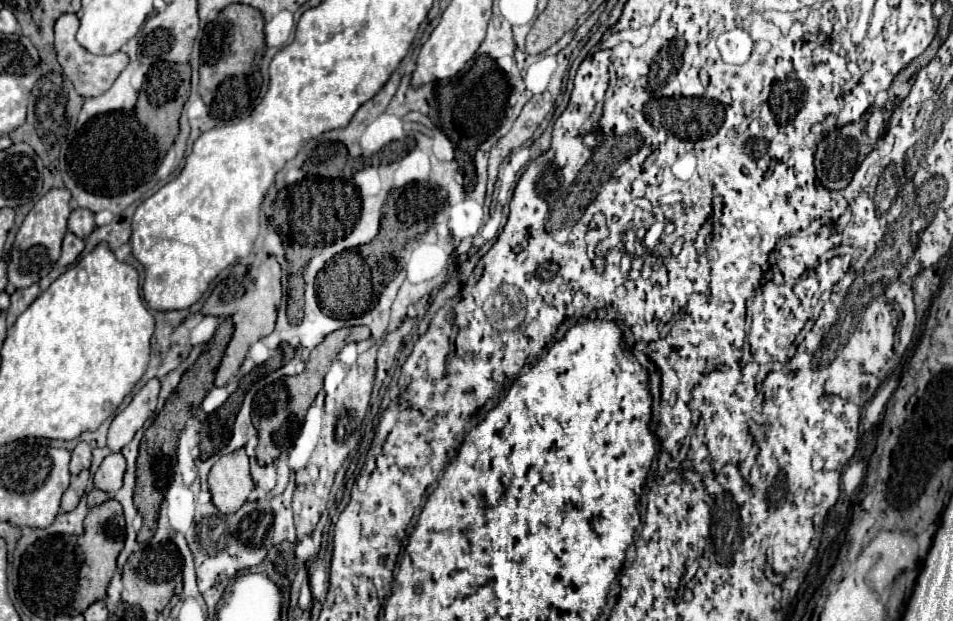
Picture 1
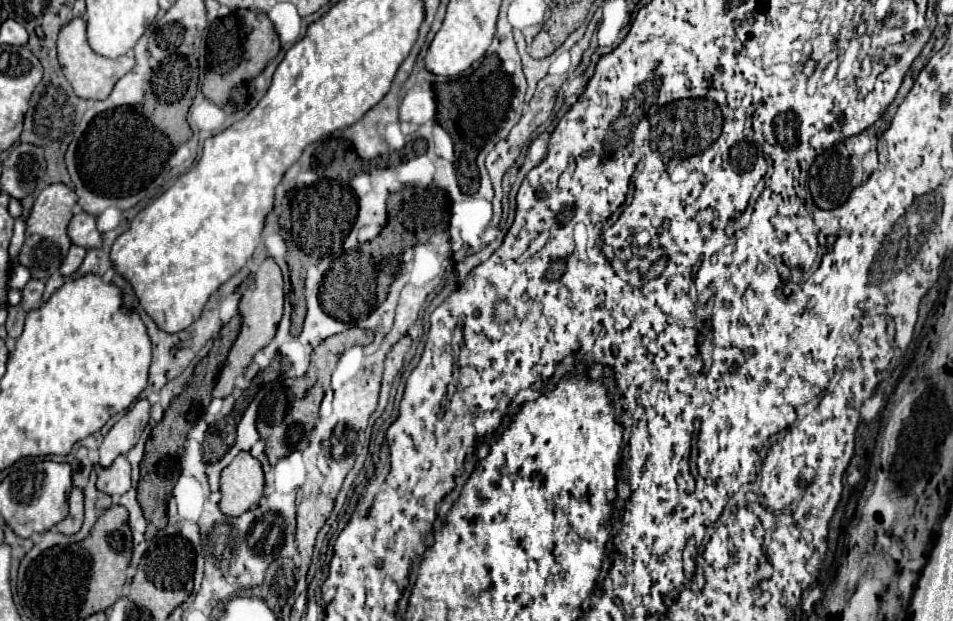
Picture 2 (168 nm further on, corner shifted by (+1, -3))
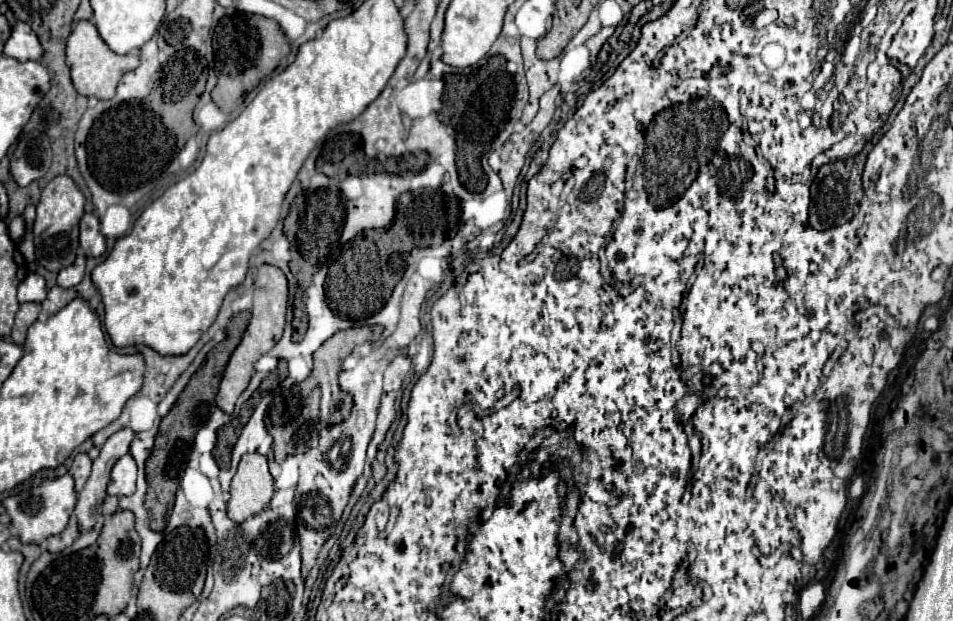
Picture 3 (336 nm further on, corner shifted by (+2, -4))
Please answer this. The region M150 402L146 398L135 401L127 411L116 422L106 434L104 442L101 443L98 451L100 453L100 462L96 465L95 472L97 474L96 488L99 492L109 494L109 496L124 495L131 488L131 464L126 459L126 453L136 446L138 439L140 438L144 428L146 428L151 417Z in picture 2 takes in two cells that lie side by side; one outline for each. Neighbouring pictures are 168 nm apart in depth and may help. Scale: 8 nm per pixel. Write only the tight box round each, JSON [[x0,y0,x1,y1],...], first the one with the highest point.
[[98,398,151,467],[96,455,131,496]]

